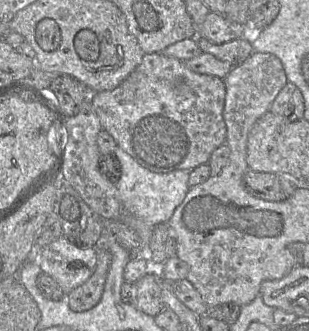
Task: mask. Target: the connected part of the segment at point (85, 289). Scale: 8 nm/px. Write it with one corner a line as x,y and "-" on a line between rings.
95,249
97,265
94,273
84,284
75,288
66,296
69,307
75,312
87,311
96,306
104,291
111,255
108,250

